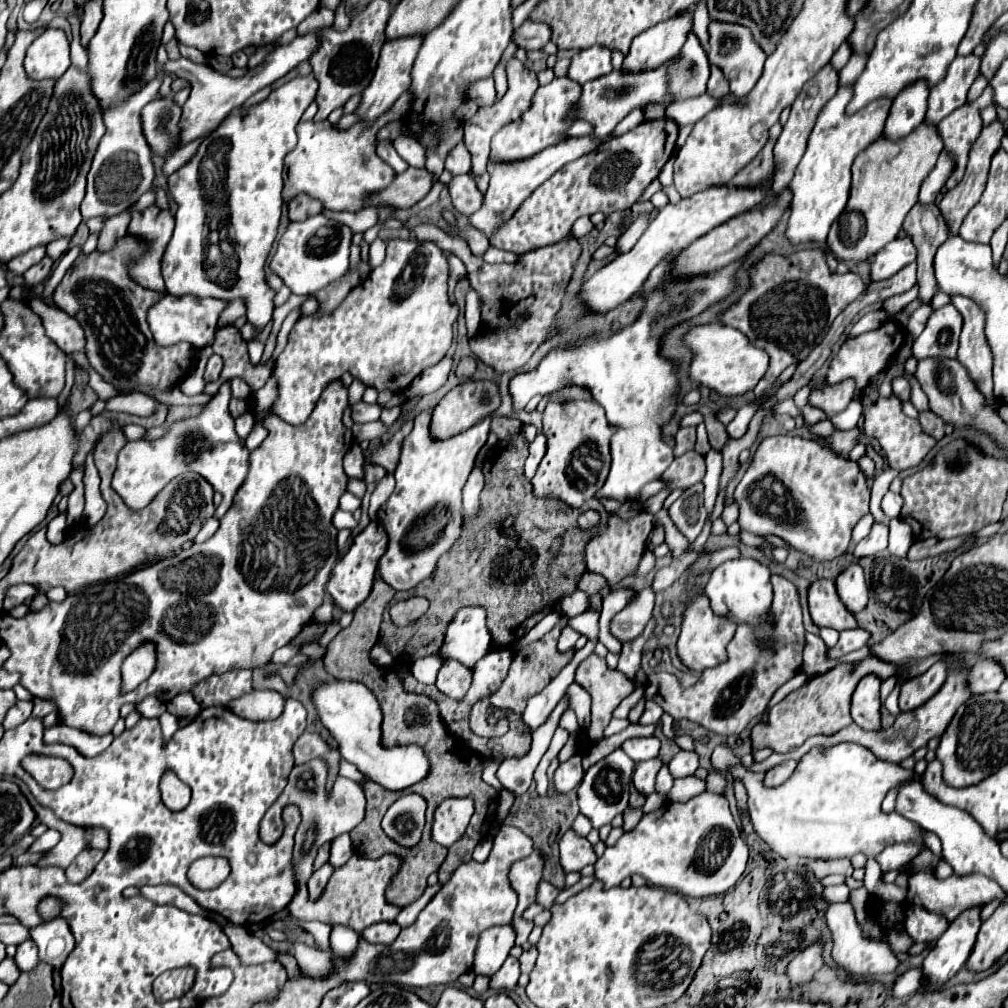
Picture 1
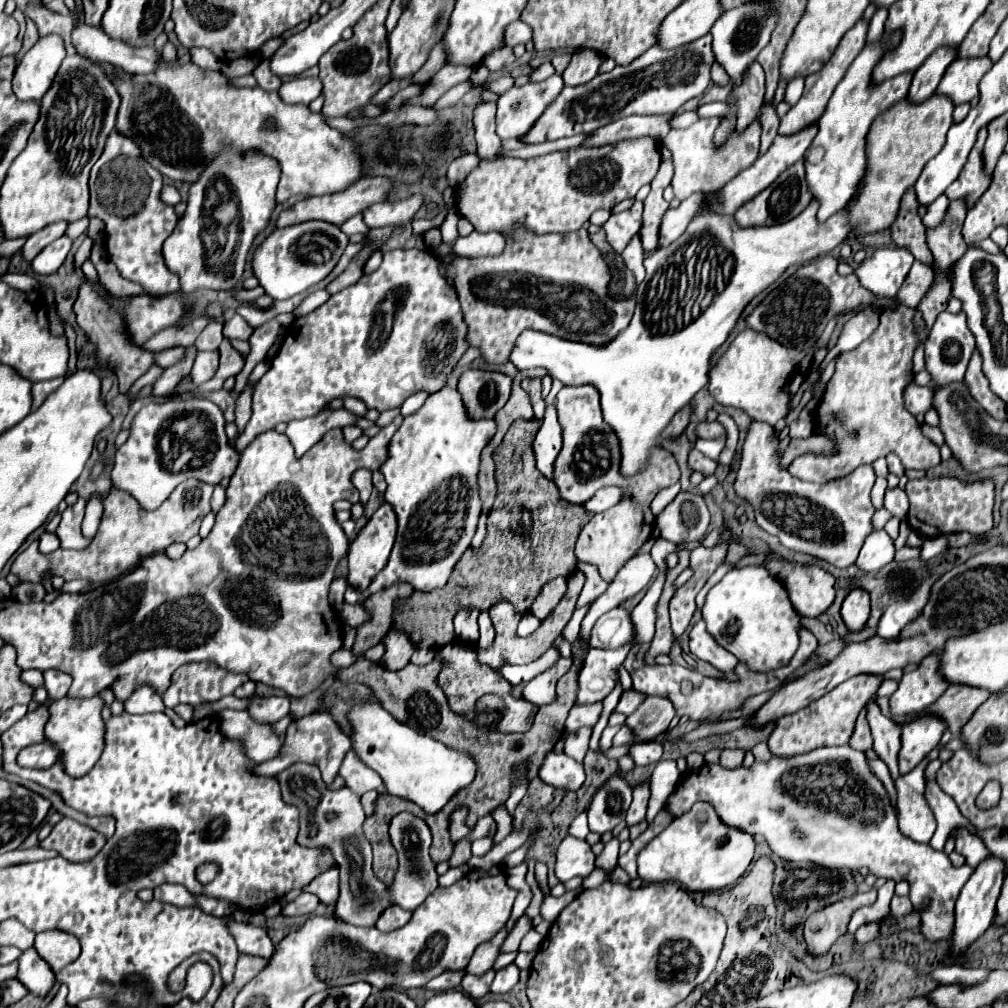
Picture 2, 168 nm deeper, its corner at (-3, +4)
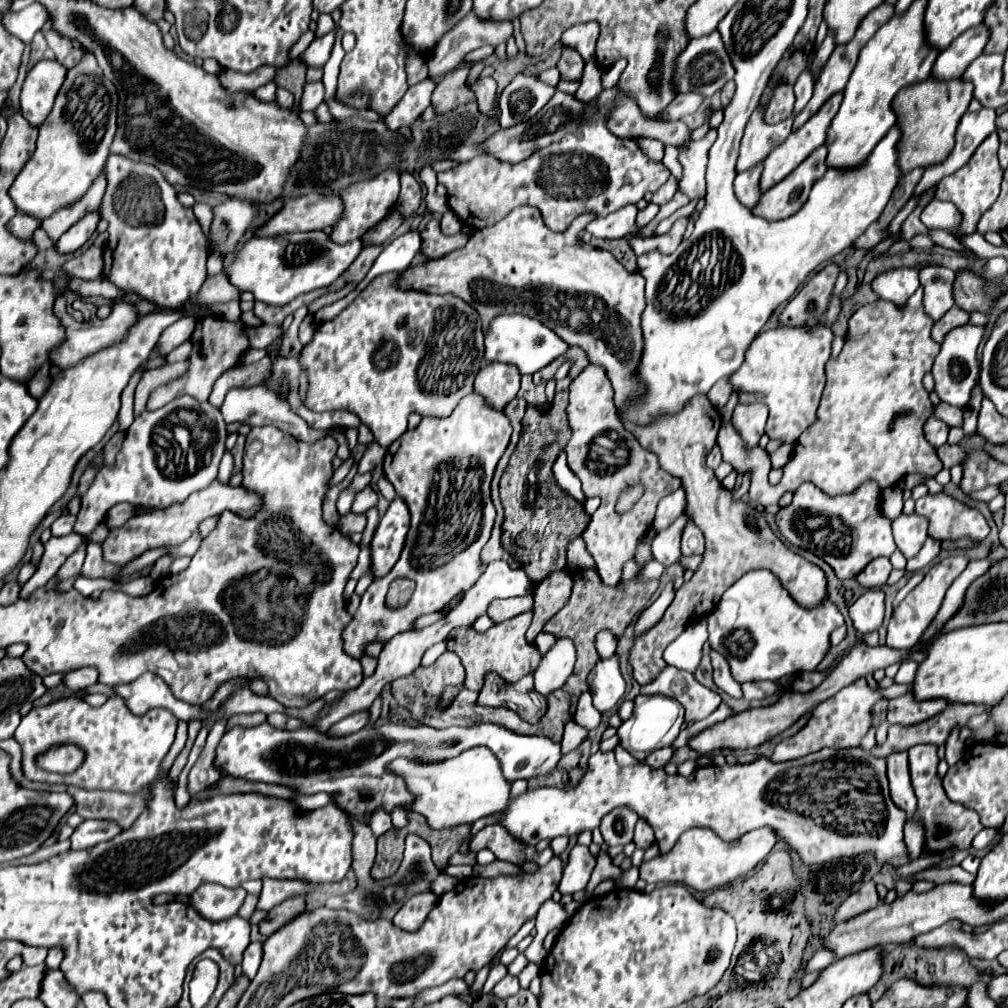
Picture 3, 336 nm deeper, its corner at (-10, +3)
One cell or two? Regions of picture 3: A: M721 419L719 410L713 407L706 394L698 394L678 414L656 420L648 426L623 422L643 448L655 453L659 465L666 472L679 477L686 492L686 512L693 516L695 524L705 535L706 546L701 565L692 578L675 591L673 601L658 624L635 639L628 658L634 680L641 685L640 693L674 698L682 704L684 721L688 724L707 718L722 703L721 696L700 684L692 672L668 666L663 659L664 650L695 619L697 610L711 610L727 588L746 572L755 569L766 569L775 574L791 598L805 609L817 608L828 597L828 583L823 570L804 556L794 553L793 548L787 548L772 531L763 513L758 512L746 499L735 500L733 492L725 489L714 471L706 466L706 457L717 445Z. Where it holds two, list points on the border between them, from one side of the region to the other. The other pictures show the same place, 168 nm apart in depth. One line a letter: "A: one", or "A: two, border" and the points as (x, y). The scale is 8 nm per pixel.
A: two, border (667, 666), (653, 679), (641, 685)

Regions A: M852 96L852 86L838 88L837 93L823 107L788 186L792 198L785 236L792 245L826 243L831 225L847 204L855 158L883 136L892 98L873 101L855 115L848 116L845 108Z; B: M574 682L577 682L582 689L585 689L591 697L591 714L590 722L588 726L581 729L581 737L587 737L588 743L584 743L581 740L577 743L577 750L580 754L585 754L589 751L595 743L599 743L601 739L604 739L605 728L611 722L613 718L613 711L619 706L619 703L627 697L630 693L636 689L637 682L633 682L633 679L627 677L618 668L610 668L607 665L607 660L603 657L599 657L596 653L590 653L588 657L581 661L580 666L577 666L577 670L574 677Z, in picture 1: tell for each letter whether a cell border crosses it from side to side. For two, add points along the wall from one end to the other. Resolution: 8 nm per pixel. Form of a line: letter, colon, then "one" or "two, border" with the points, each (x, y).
A: one
B: one

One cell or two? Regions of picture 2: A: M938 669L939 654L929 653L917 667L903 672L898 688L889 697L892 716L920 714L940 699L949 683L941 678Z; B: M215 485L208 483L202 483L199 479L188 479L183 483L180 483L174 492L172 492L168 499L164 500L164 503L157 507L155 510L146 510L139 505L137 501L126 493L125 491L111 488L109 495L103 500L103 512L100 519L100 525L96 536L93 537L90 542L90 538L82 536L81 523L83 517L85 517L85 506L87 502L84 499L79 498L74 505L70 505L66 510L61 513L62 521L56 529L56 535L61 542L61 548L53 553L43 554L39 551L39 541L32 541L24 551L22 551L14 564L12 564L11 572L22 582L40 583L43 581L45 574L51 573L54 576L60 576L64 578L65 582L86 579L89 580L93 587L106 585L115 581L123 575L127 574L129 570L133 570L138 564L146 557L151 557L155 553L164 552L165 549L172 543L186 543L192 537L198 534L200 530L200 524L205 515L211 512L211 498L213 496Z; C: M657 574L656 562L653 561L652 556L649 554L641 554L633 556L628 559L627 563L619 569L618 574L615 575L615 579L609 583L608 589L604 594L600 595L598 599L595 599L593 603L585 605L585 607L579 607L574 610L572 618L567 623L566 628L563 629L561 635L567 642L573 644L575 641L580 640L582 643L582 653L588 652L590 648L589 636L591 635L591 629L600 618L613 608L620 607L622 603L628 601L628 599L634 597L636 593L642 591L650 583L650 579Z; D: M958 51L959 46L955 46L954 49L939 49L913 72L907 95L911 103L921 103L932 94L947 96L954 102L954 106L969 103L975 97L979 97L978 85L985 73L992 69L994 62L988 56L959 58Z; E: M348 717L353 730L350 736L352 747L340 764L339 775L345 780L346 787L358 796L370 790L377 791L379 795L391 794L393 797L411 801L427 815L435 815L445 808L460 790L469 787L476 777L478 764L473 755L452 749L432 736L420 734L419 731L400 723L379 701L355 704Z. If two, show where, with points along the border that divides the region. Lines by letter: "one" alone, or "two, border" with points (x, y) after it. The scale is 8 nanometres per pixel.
A: one
B: two, border (90, 542), (83, 549), (61, 548)
C: two, border (591, 604), (580, 623), (578, 634), (580, 639)
D: two, border (958, 58), (944, 71), (943, 77), (936, 85), (935, 93)
E: two, border (352, 747), (358, 757), (380, 777), (387, 793)

